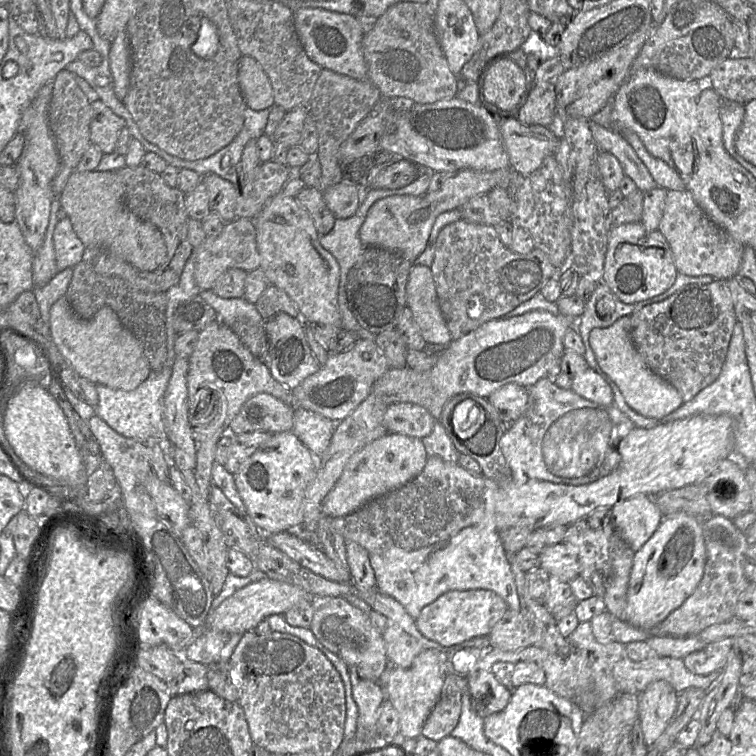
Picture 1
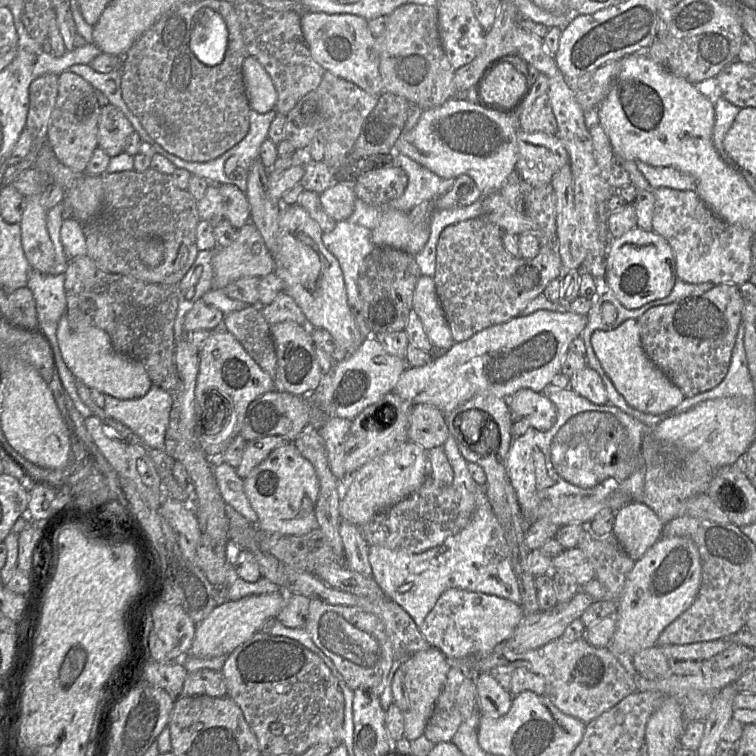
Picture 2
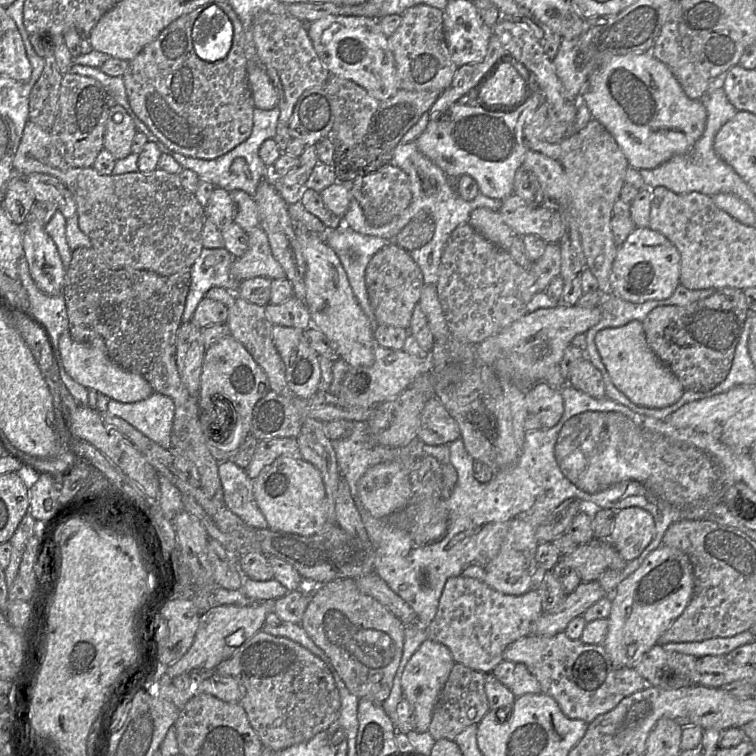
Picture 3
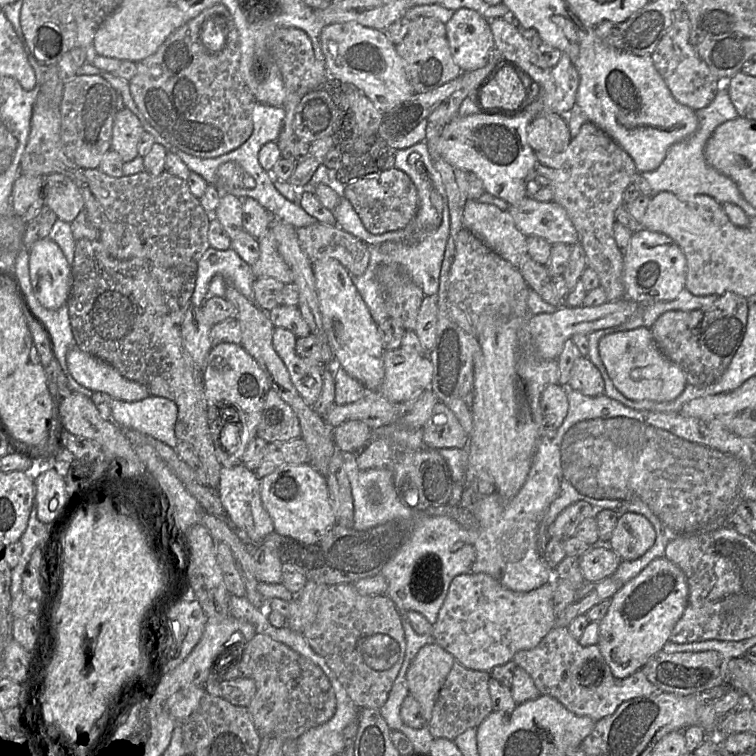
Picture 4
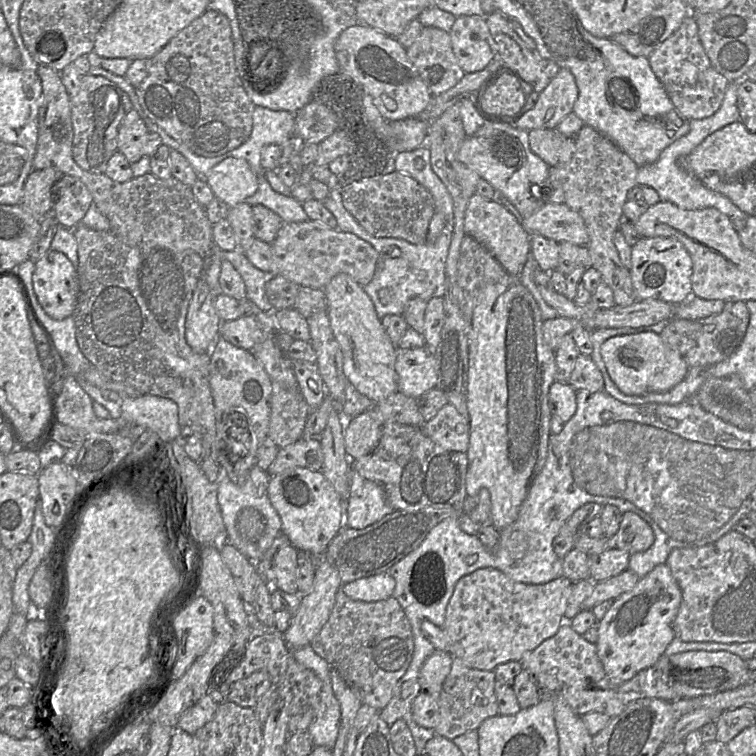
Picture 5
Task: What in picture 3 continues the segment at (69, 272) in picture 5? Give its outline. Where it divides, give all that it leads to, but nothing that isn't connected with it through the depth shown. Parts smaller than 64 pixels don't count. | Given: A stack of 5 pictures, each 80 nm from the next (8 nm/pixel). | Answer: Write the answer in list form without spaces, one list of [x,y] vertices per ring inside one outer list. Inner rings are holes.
[[[27,218],[23,229],[23,250],[36,286],[45,294],[63,293],[66,269],[57,247],[37,220]]]

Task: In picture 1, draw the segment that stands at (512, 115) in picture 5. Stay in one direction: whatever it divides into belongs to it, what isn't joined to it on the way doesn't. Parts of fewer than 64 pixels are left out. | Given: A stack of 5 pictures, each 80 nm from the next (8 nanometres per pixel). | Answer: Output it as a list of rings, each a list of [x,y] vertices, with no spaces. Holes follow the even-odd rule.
[[[506,57],[498,58],[491,61],[485,68],[478,84],[481,90],[481,100],[488,106],[488,111],[491,107],[502,110],[512,109],[518,102],[526,80],[523,71],[511,60]]]

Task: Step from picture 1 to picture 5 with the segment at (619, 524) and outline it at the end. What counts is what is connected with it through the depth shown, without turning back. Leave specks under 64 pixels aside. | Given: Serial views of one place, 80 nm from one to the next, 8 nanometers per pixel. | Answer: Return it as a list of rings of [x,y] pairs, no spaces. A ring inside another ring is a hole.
[[[625,512],[616,535],[610,540],[611,547],[624,550],[630,555],[648,550],[655,536],[651,526],[638,514]]]

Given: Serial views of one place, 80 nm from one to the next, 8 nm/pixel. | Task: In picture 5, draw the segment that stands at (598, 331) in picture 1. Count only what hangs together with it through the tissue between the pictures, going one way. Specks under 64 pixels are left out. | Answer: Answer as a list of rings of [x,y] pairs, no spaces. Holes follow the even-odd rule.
[[[653,331],[611,337],[602,344],[601,355],[611,380],[630,396],[668,391],[680,383],[689,370],[681,354]]]

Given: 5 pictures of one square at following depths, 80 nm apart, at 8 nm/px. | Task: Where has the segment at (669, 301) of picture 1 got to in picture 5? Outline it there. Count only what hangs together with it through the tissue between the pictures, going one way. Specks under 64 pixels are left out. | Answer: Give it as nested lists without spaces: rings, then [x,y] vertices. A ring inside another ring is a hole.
[[[745,301],[725,302],[723,310],[706,318],[688,320],[672,318],[659,333],[662,340],[678,351],[689,368],[709,367],[727,359],[741,344],[750,320]]]

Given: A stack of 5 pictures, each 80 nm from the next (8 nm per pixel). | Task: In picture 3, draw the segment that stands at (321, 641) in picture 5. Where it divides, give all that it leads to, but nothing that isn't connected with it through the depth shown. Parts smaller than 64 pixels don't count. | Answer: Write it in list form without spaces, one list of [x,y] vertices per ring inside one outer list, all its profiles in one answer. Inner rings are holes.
[[[353,579],[317,586],[300,626],[326,654],[352,694],[379,703],[388,698],[403,655],[405,626],[378,601],[362,593]]]

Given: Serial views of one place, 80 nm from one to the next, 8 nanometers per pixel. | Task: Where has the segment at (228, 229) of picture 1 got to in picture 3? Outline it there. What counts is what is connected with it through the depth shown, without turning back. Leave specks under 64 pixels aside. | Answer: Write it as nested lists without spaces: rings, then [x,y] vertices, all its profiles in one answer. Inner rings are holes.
[[[260,226],[249,230],[248,249],[241,256],[236,257],[230,266],[231,276],[241,282],[254,277],[268,279],[286,278],[285,271],[274,258],[268,237]]]

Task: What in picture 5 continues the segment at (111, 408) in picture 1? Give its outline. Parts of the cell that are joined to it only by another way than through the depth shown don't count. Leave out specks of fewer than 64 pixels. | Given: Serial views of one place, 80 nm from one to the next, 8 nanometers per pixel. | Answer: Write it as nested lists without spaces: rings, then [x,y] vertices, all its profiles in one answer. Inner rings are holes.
[[[151,394],[122,397],[121,418],[152,430],[162,442],[186,439],[180,432],[178,406],[168,398]]]

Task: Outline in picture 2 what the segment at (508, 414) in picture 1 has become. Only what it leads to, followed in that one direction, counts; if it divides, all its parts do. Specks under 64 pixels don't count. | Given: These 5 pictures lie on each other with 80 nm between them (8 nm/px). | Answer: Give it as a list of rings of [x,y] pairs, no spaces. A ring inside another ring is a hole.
[[[520,389],[507,399],[513,420],[526,420],[537,430],[546,431],[556,419],[554,404],[542,393],[531,389]]]

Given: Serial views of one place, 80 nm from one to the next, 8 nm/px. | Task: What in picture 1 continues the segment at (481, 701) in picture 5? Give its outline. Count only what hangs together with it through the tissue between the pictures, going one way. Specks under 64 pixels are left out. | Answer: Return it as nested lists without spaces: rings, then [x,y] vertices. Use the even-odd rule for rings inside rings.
[[[447,674],[440,699],[426,719],[422,735],[439,742],[451,734],[457,726],[462,708],[462,689],[456,679],[465,678],[456,674]]]

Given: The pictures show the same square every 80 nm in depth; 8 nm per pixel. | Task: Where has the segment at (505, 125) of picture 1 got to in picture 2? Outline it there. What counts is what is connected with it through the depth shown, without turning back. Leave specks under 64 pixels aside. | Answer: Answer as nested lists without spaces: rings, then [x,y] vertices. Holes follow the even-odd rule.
[[[521,129],[517,135],[518,159],[516,169],[522,179],[532,188],[551,184],[554,174],[569,163],[569,154],[557,135],[547,135],[542,132],[527,133]]]

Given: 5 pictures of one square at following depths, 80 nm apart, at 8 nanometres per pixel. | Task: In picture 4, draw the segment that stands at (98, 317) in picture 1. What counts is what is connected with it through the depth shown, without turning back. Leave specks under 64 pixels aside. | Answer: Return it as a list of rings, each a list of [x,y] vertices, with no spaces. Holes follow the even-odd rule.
[[[77,346],[68,351],[66,361],[72,377],[92,391],[105,392],[127,402],[140,401],[150,395],[146,386],[125,378],[116,368]]]

